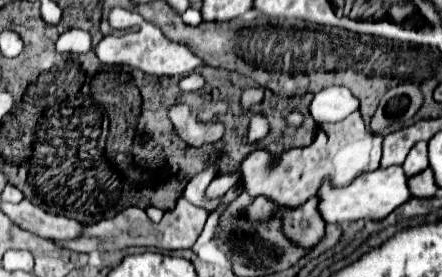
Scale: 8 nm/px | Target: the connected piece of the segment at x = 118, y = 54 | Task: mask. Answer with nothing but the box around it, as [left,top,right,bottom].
[95,24,203,76]

